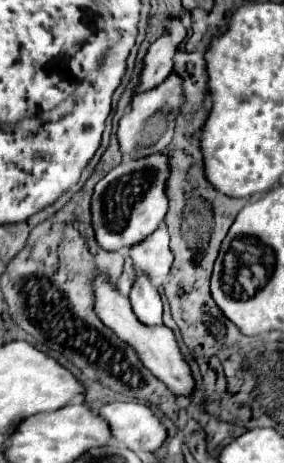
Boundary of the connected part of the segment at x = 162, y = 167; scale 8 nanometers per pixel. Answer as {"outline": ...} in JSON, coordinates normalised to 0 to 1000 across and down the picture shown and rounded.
{"outline":[[[574,326],[496,343],[454,343],[391,365],[342,400],[320,430],[327,495],[349,529],[377,542],[461,533],[532,508],[595,456],[588,391],[602,382],[602,339]]]}

